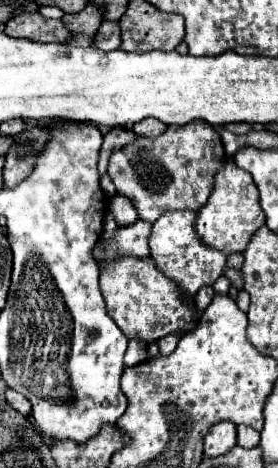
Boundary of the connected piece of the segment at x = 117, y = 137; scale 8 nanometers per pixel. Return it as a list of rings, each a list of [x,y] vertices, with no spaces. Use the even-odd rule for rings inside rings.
[[[111,129],[105,139],[103,139],[103,147],[101,147],[101,157],[99,157],[99,173],[103,175],[107,171],[107,161],[109,161],[109,155],[117,149],[121,149],[123,145],[135,141],[135,133],[131,129]]]

